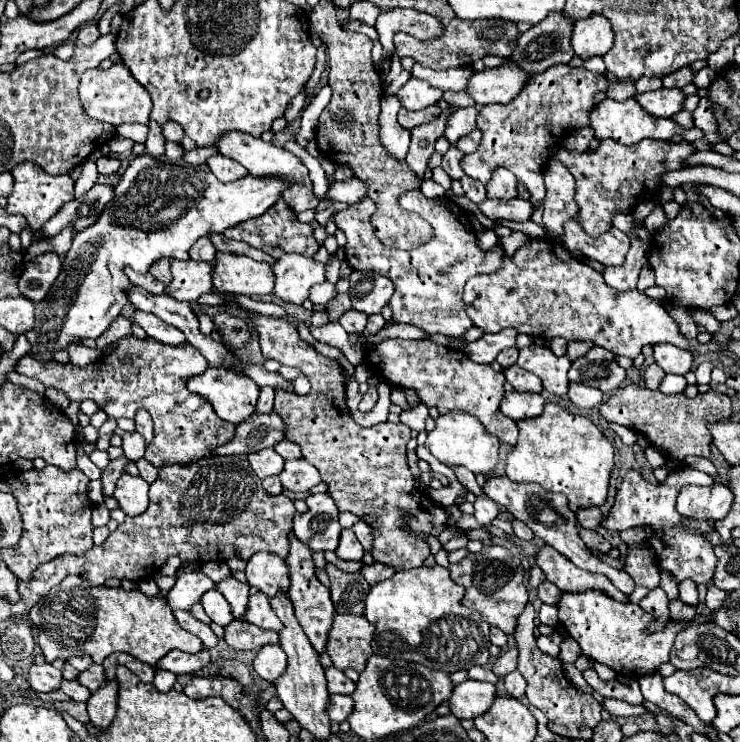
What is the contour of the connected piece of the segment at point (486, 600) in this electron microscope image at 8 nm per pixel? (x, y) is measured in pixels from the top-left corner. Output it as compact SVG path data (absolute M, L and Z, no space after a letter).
M490 545L490 547L482 547L480 553L468 553L460 563L448 567L452 581L460 583L466 589L462 603L466 607L476 609L482 621L486 621L492 627L498 627L506 635L514 633L516 619L528 603L528 591L524 587L522 569L514 569L510 565L510 559L512 553L506 547Z

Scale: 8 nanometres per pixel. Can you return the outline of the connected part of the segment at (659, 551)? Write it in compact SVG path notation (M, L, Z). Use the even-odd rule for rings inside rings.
M684 467L684 469L670 471L670 475L666 477L664 483L652 485L642 477L640 471L630 469L624 475L624 479L616 491L616 501L614 501L608 517L602 521L602 527L608 531L624 531L630 527L650 527L652 537L648 539L648 545L654 549L654 555L658 561L658 571L670 573L676 579L676 583L680 583L684 579L692 579L698 585L710 583L714 577L714 569L716 569L716 555L712 553L712 545L704 535L686 529L688 519L674 511L674 503L676 503L678 491L684 485L710 486L713 483L714 481L708 473Z

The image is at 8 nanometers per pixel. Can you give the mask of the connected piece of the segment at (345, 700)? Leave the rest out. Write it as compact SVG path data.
M332 695L330 697L330 705L328 705L328 715L332 721L346 721L346 717L352 713L354 709L354 701L352 697L346 697L346 695Z

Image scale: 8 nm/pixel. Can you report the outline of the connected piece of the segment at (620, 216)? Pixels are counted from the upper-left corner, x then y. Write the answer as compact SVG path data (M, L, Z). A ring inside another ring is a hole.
M622 211L622 213L616 213L614 215L614 219L612 219L612 225L616 227L616 229L620 229L620 231L624 231L624 233L632 233L634 229L630 229L632 227L632 221L634 221L634 217L632 217L632 213L626 213L626 211Z

